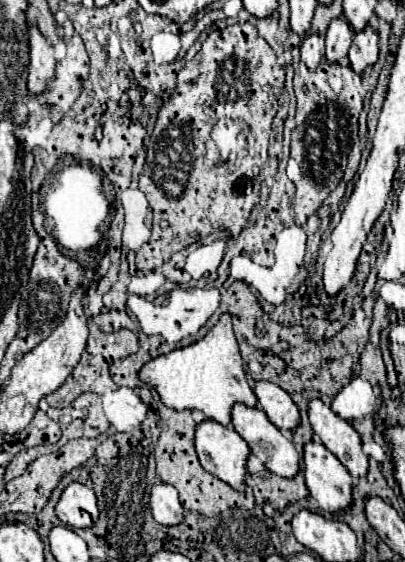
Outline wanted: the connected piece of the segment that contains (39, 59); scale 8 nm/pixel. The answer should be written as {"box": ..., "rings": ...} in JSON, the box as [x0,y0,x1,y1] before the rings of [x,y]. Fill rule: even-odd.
{"box":[27,26,55,96],"rings":[[[29,26],[29,46],[31,46],[31,62],[27,88],[37,96],[43,94],[47,90],[47,84],[55,78],[55,54],[53,46],[47,44],[47,40],[35,26]]]}

